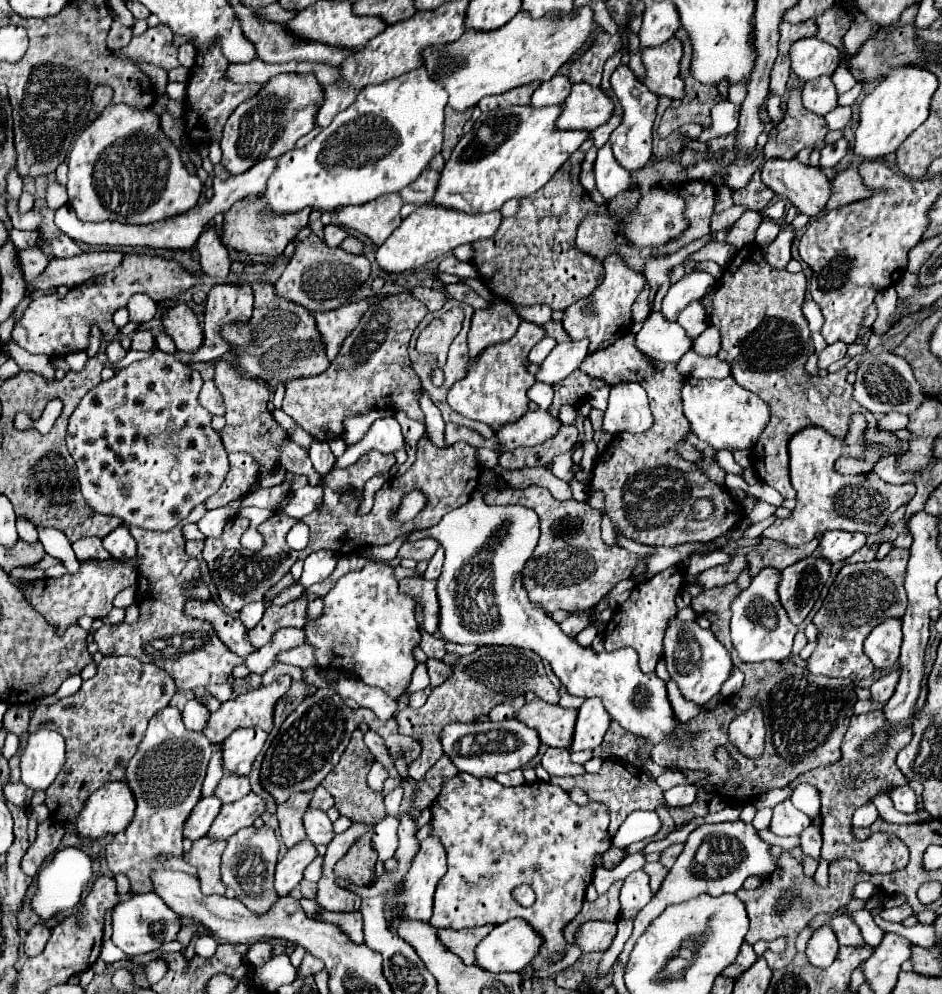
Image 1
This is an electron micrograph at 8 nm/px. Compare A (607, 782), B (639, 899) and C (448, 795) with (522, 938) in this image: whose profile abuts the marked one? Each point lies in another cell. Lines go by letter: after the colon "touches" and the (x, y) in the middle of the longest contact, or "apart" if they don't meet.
A: apart
B: apart
C: touches (533, 931)

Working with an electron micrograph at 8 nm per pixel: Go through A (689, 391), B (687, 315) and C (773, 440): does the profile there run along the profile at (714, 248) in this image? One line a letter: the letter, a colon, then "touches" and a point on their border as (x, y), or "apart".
A: apart
B: apart
C: touches (733, 259)

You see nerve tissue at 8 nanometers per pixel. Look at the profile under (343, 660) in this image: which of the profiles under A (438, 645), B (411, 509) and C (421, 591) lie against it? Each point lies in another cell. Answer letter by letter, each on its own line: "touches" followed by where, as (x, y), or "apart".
A: touches (420, 635)
B: apart
C: touches (406, 593)

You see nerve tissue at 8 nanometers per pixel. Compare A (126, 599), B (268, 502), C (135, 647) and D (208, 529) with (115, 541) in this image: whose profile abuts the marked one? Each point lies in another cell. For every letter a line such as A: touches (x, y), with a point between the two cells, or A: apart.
A: apart
B: apart
C: touches (134, 541)
D: apart

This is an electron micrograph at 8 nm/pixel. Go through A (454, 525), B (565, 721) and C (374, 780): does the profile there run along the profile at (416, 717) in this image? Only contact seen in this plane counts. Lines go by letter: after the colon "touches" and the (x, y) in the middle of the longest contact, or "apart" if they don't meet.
A: touches (516, 646)
B: touches (546, 701)
C: apart

